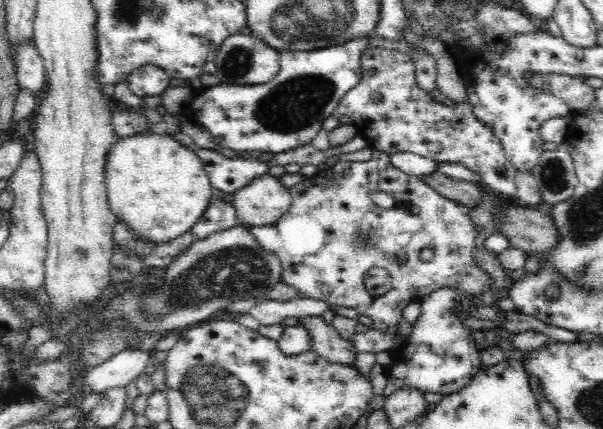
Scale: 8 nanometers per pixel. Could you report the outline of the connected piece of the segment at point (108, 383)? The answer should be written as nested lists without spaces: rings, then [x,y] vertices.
[[[122,350],[116,352],[103,361],[89,368],[82,391],[88,393],[102,393],[112,387],[125,387],[136,379],[152,361],[152,356],[142,350]]]

